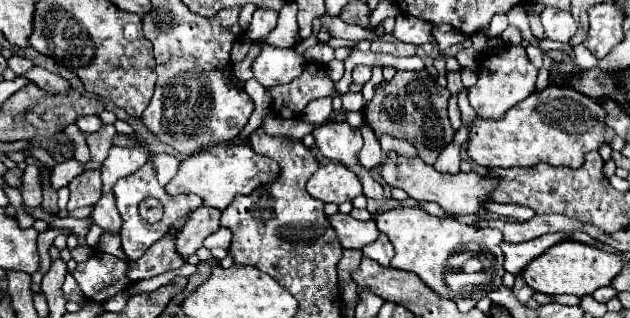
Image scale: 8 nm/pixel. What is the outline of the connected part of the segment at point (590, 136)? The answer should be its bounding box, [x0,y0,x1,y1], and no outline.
[466,85,606,167]

